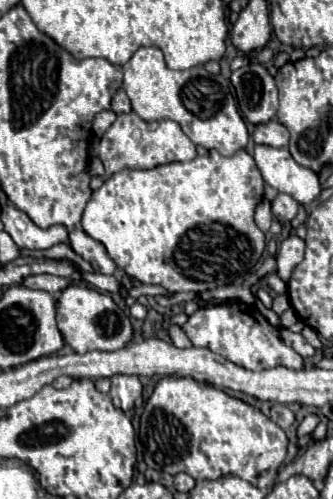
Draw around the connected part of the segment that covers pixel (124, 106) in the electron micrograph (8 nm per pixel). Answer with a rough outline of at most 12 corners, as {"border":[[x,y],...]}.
{"border":[[122,89],[112,99],[116,115],[132,111],[130,99]]}

